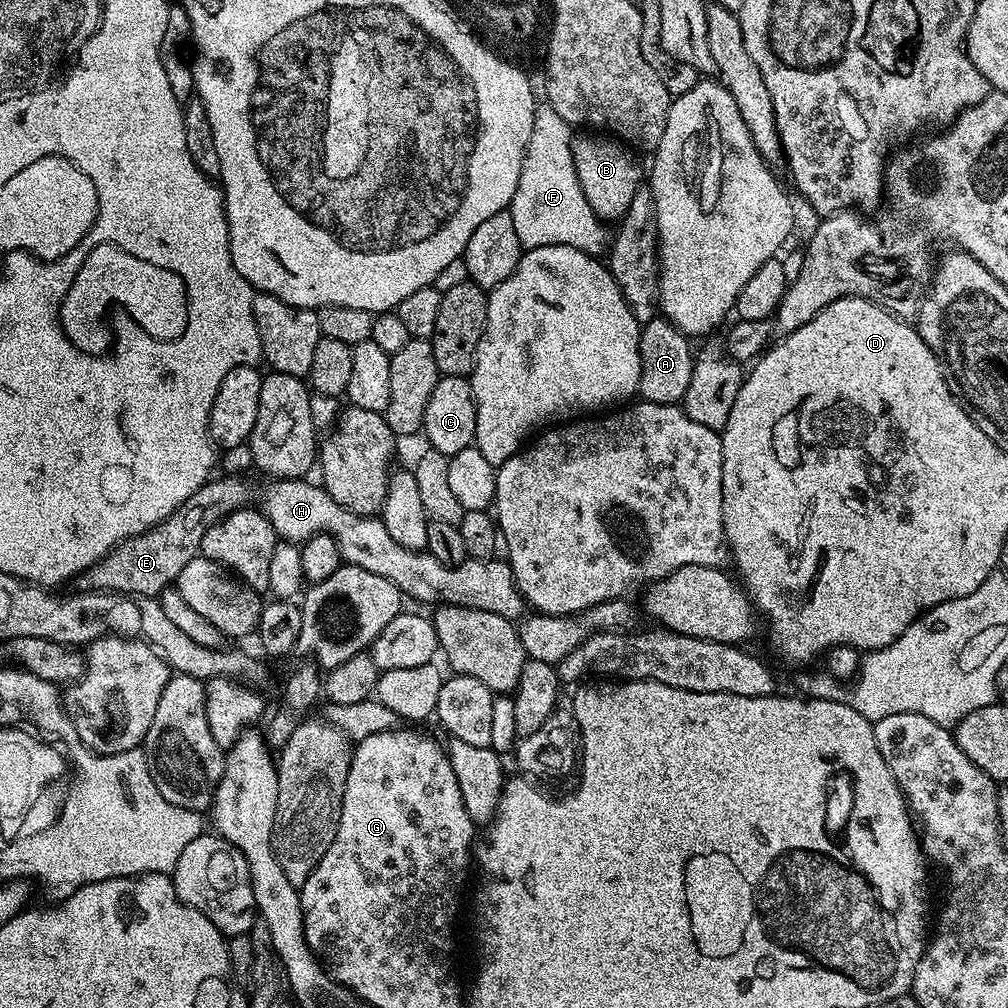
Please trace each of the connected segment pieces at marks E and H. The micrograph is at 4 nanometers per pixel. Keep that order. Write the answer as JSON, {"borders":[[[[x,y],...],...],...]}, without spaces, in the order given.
{"borders":[[[[218,476],[209,479],[193,496],[186,498],[186,502],[182,502],[182,506],[178,506],[174,514],[167,516],[162,523],[115,544],[97,564],[92,564],[75,577],[75,587],[80,590],[110,592],[124,598],[135,598],[159,597],[165,588],[175,585],[182,569],[200,555],[206,530],[210,530],[223,516],[229,516],[234,510],[245,507],[251,501],[248,499],[251,498],[252,492],[242,477]]],[[[301,478],[298,480],[278,480],[273,479],[271,481],[272,484],[268,489],[264,492],[264,497],[261,498],[260,504],[258,503],[259,511],[263,512],[264,516],[270,522],[270,526],[273,530],[275,530],[277,537],[281,541],[284,542],[303,542],[308,540],[311,536],[318,535],[326,535],[330,536],[335,544],[338,546],[338,550],[340,551],[340,558],[344,564],[353,564],[354,566],[358,566],[362,570],[370,570],[370,574],[378,574],[382,578],[386,578],[386,582],[390,582],[392,585],[399,590],[401,597],[407,598],[408,596],[412,600],[421,600],[424,604],[432,604],[435,605],[439,602],[441,605],[445,604],[457,604],[458,606],[462,606],[463,608],[473,608],[474,610],[486,610],[490,614],[498,614],[499,616],[505,616],[507,620],[515,621],[517,619],[516,616],[523,617],[526,612],[526,605],[524,602],[523,596],[520,595],[520,591],[516,589],[516,583],[514,582],[514,578],[512,577],[512,567],[507,564],[503,559],[493,558],[491,560],[474,560],[467,559],[460,563],[458,566],[454,566],[451,568],[450,566],[446,566],[442,562],[438,562],[438,558],[434,558],[427,550],[409,550],[406,546],[398,546],[398,542],[394,542],[394,538],[386,531],[386,526],[379,520],[376,516],[359,516],[358,514],[354,514],[350,510],[346,510],[342,507],[338,502],[334,502],[334,498],[330,498],[330,494],[327,490],[323,488],[319,483],[311,484],[311,479]]]]}

